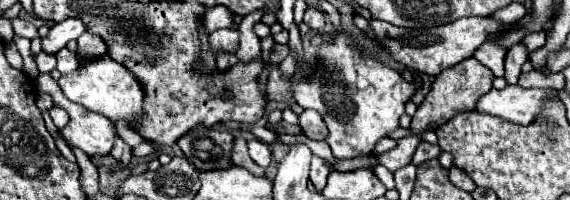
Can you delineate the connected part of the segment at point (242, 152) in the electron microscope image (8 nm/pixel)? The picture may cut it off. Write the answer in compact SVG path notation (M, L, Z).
M238 137L238 139L236 139L232 157L234 157L234 163L236 163L238 167L246 167L252 175L256 175L256 177L264 177L264 171L266 171L266 169L260 167L260 165L256 165L256 163L250 159L250 155L248 155L248 147L246 147L246 139L244 139L244 137Z

